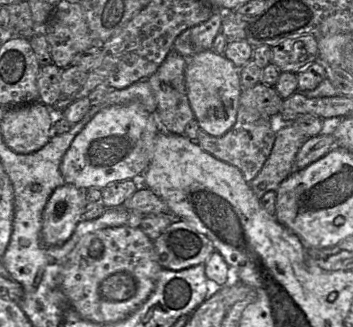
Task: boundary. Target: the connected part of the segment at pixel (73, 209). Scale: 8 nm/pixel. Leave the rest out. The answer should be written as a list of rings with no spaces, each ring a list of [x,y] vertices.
[[[71,184],[56,188],[43,211],[41,239],[46,246],[60,246],[73,234],[82,219],[80,189]]]

